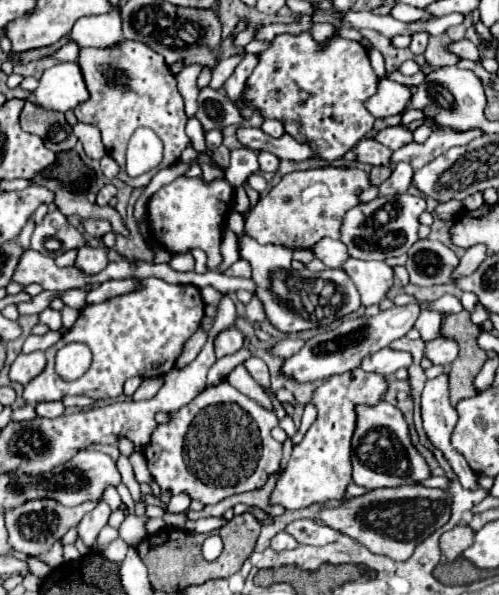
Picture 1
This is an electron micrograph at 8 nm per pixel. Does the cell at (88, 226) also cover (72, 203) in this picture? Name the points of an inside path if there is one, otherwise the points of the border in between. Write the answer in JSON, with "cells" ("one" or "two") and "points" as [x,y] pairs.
{"cells":"two","points":[[82,221],[86,220],[87,218],[108,220],[111,223],[111,232]]}

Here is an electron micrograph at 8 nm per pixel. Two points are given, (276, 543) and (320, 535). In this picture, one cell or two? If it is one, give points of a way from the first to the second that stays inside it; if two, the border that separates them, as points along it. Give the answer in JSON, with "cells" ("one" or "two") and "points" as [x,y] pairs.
{"cells":"two","points":[[284,531],[287,532],[287,534],[293,536],[293,538],[295,538],[295,540],[297,540],[297,542],[300,545]]}

